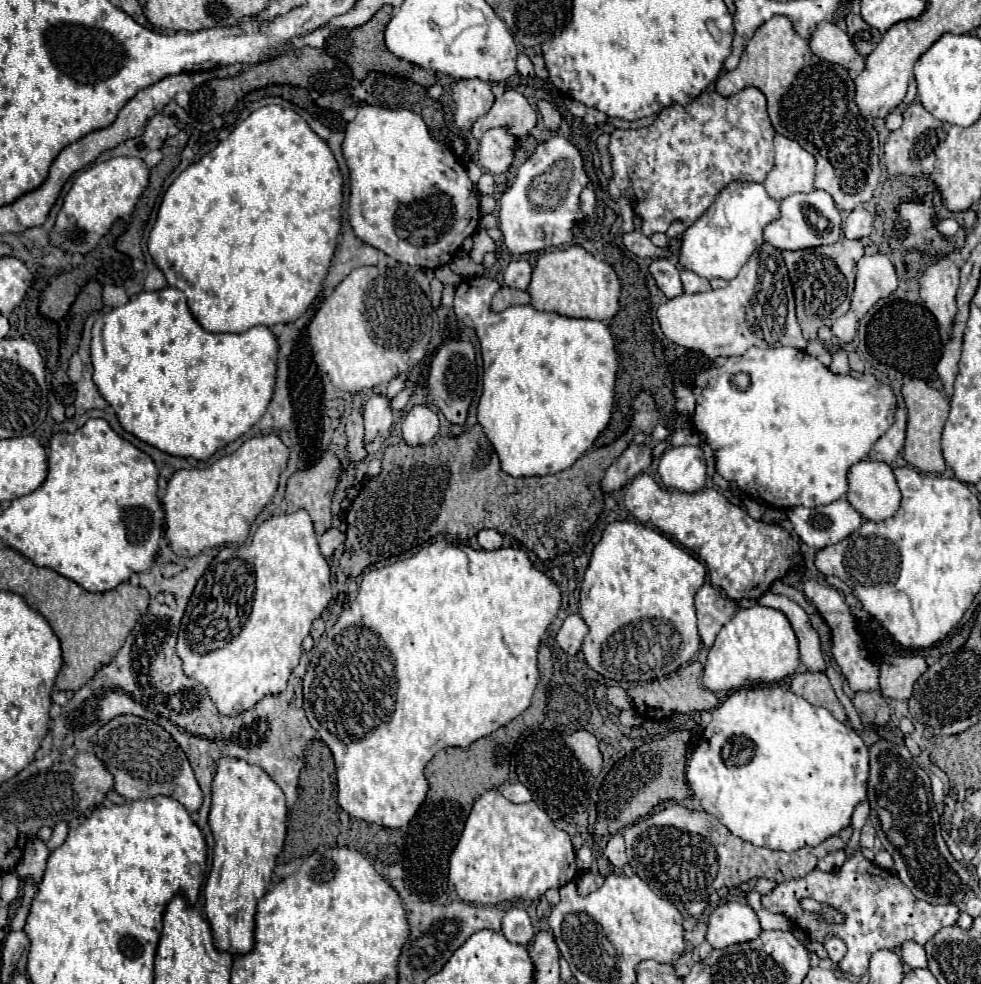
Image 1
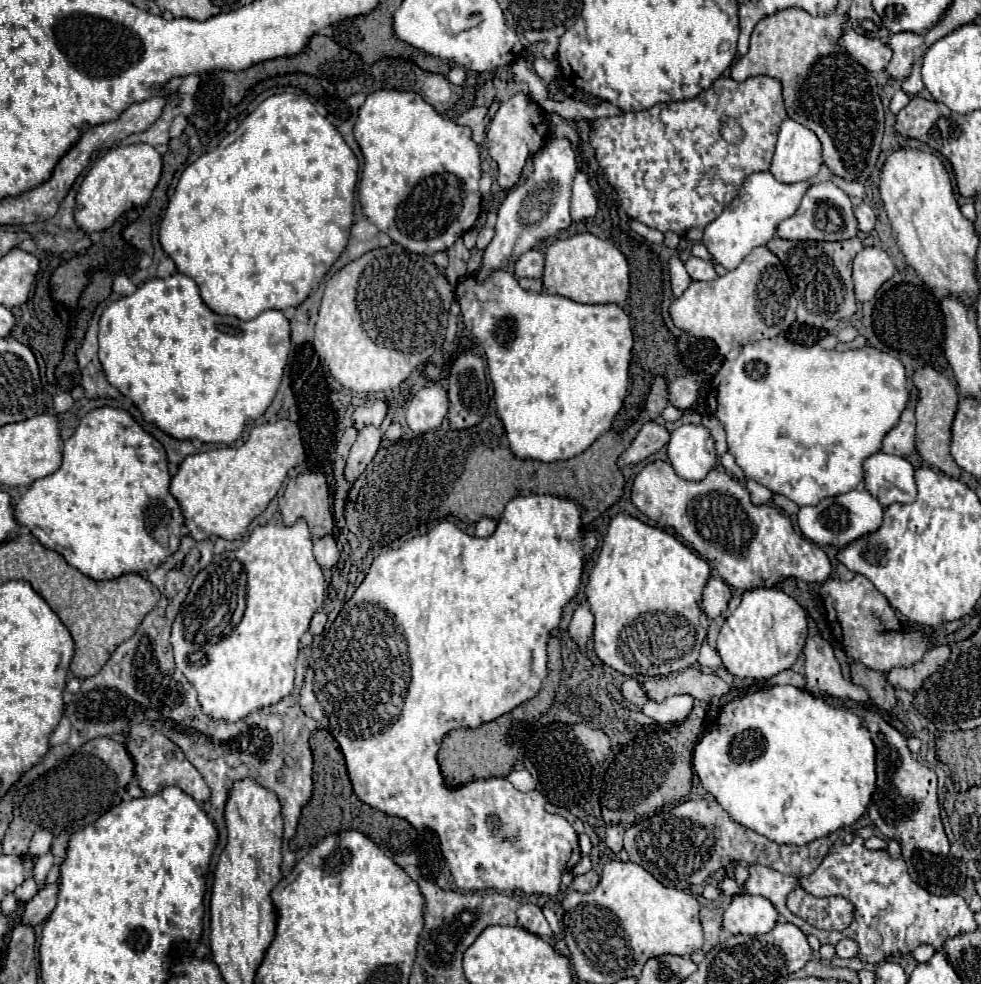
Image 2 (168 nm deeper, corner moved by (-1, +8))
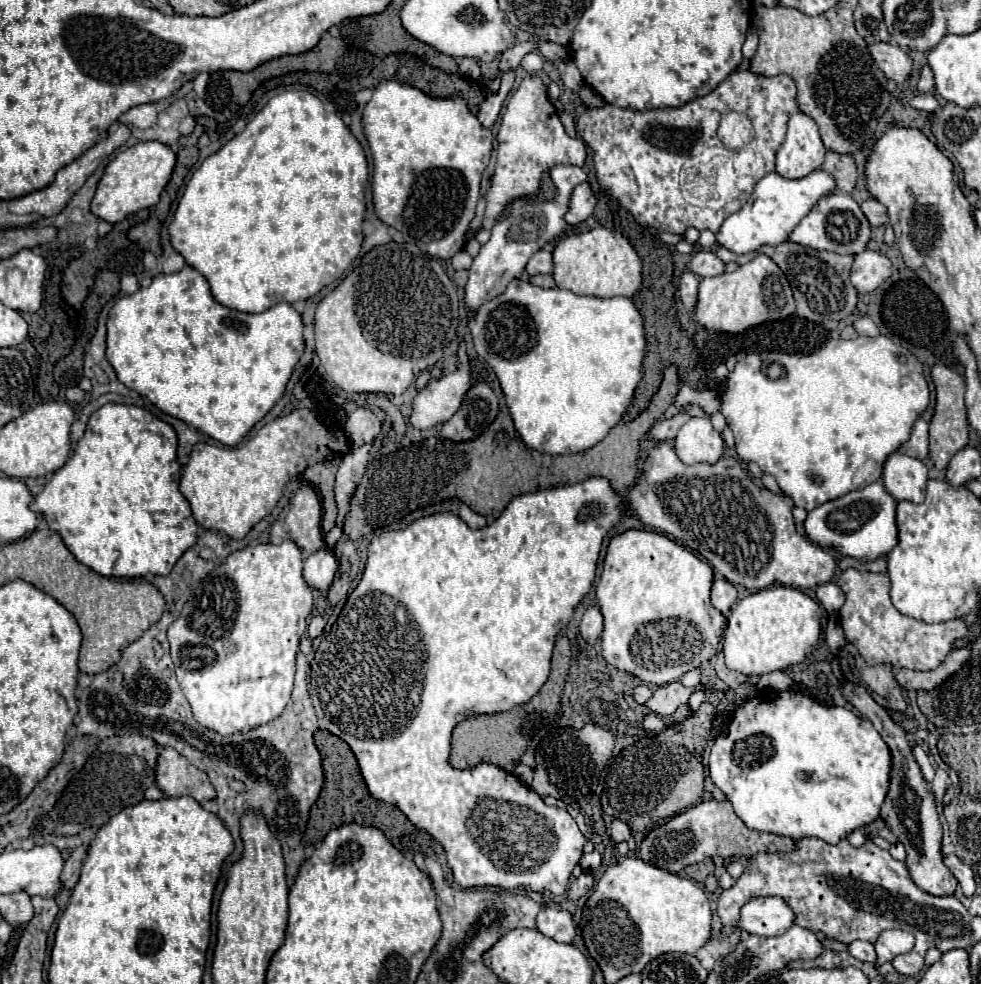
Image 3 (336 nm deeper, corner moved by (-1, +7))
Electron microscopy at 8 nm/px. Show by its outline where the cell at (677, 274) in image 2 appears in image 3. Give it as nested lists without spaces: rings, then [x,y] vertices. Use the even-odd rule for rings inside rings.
[[[686,271],[680,279],[680,299],[688,311],[694,311],[694,307],[696,307],[698,285],[700,285],[700,279],[692,271]]]

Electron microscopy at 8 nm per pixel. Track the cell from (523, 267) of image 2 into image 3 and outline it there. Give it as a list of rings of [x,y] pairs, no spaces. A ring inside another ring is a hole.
[[[540,249],[532,255],[532,259],[526,265],[526,273],[538,275],[538,273],[552,273],[554,271],[554,261],[552,261],[552,253],[548,249]]]

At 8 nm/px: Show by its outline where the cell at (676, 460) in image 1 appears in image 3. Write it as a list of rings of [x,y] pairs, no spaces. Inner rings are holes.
[[[692,417],[678,431],[674,439],[674,449],[686,465],[716,463],[722,457],[724,441],[722,435],[712,427],[708,417]]]

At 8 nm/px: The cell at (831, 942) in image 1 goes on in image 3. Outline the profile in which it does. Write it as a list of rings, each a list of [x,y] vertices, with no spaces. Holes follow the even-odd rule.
[[[854,941],[854,943],[850,943],[848,953],[852,957],[860,959],[860,961],[870,961],[870,963],[876,961],[876,951],[874,951],[874,945],[870,941]]]

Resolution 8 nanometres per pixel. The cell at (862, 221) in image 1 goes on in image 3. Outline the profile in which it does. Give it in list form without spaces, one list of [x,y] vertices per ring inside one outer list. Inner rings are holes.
[[[866,199],[860,207],[862,207],[862,213],[868,217],[868,221],[870,221],[872,227],[874,227],[874,225],[884,225],[884,223],[888,223],[886,207],[884,207],[880,201],[876,201],[876,199]]]

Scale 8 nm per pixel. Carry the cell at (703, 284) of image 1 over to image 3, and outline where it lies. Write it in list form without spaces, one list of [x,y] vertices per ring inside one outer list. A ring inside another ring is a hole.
[[[712,251],[694,253],[690,263],[690,271],[696,273],[698,277],[714,277],[714,275],[720,275],[724,269],[726,269],[726,263],[722,263]]]

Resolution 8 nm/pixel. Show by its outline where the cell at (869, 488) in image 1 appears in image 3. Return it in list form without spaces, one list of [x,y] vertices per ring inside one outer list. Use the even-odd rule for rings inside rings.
[[[896,451],[884,463],[882,479],[886,491],[896,501],[906,499],[912,503],[922,503],[926,493],[926,483],[928,483],[928,467],[920,459]]]

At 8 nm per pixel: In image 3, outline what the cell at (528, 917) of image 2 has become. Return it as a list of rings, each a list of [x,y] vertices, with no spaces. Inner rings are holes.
[[[544,907],[538,913],[538,931],[560,943],[572,943],[576,937],[576,923],[570,911]]]

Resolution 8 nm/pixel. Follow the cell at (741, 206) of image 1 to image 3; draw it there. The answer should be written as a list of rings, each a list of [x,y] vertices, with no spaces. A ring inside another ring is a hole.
[[[816,169],[814,173],[802,179],[784,179],[778,173],[768,173],[758,181],[746,205],[724,221],[724,225],[718,231],[718,243],[738,255],[756,251],[762,245],[780,245],[788,241],[788,235],[802,221],[802,217],[810,213],[818,199],[832,195],[834,189],[836,189],[834,177],[822,169]]]

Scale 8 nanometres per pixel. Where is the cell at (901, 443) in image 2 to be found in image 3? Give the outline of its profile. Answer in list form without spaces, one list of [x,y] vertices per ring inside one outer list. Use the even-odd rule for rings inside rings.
[[[924,419],[916,421],[910,439],[898,451],[906,453],[910,457],[916,457],[916,459],[926,459],[928,457],[928,453],[930,453],[928,451],[928,423]]]

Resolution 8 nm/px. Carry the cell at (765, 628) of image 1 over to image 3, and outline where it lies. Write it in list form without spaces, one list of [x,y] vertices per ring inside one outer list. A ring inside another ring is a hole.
[[[768,587],[764,591],[746,595],[736,603],[728,617],[724,633],[726,665],[746,675],[762,675],[782,671],[790,665],[802,663],[808,653],[816,649],[822,625],[822,607],[794,587]]]

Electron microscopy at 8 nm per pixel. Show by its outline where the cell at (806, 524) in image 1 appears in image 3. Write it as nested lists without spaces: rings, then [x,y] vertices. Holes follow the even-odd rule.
[[[876,481],[864,489],[850,491],[840,499],[816,507],[808,513],[804,527],[810,541],[822,549],[836,549],[838,553],[858,561],[874,561],[888,555],[898,545],[896,499],[886,491],[882,481]]]

